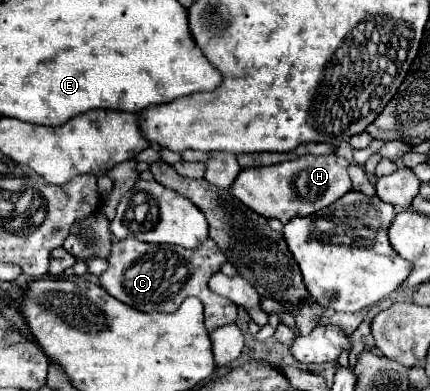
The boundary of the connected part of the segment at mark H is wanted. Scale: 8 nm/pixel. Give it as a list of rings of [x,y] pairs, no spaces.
[[[305,155],[295,161],[285,161],[269,167],[249,167],[239,173],[231,187],[231,193],[255,213],[287,223],[293,217],[311,215],[351,191],[347,167],[347,159],[339,155]]]

